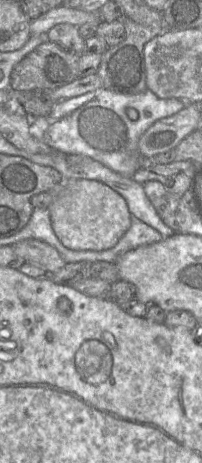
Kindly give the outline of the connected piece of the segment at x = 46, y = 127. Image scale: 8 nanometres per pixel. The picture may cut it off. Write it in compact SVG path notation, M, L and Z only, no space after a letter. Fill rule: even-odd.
M106 88L57 102L50 114L31 118L29 132L37 140L56 151L92 158L122 176L133 178L138 183L158 181L165 183L166 176L140 168L138 141L144 132L157 120L170 117L185 107L177 98L161 99L149 89L138 94L121 94ZM127 109L137 111L138 118L131 120Z

